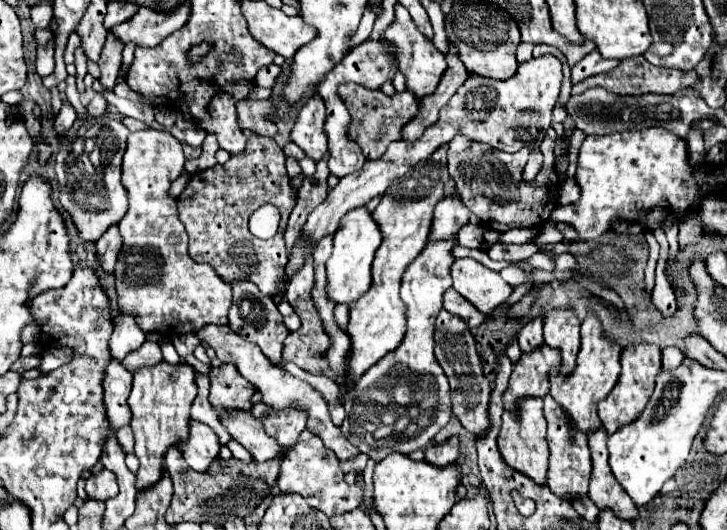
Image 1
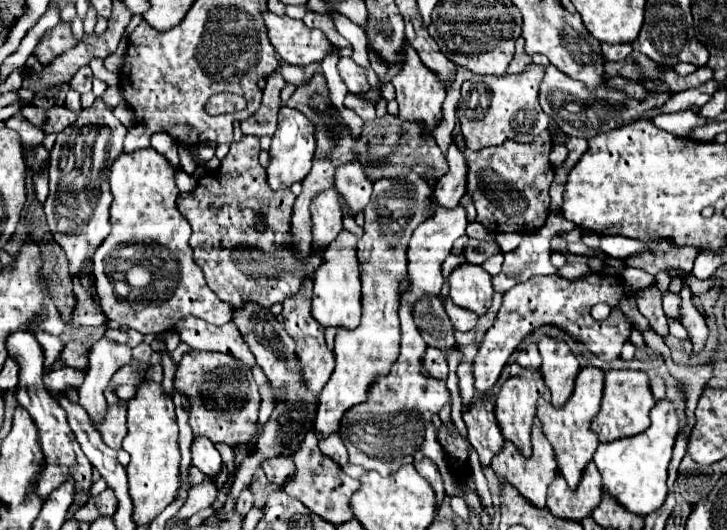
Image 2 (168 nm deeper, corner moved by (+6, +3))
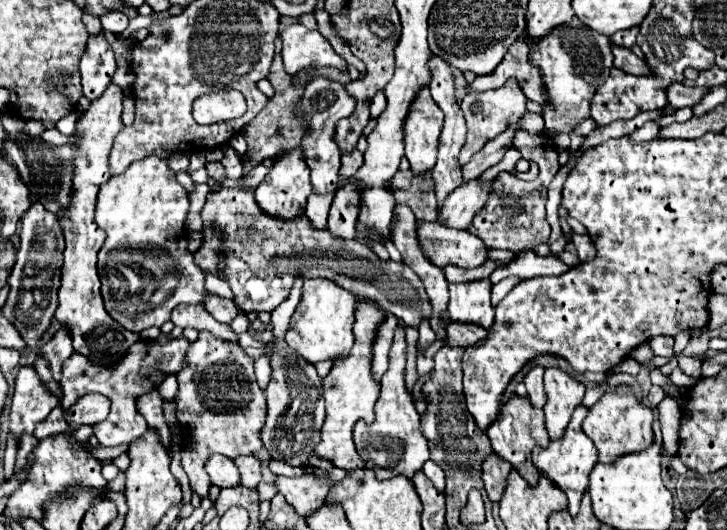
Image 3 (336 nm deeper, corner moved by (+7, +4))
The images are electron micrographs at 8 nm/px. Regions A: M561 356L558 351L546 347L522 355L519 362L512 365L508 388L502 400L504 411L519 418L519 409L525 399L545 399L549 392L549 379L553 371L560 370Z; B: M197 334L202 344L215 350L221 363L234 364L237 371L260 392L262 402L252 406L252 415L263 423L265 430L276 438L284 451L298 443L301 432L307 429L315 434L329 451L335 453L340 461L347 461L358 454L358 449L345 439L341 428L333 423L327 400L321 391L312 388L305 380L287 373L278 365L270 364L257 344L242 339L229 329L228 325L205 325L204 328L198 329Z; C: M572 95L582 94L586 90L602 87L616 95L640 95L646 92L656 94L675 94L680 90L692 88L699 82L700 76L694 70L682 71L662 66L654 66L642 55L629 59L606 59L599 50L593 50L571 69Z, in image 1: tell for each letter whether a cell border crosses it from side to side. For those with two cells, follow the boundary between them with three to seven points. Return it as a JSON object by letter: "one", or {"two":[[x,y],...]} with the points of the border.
{"A":"one","B":{"two":[[261,402],[277,409],[287,406],[302,408],[307,414],[306,428]]},"C":{"two":[[620,61],[609,71],[588,75],[573,84]]}}

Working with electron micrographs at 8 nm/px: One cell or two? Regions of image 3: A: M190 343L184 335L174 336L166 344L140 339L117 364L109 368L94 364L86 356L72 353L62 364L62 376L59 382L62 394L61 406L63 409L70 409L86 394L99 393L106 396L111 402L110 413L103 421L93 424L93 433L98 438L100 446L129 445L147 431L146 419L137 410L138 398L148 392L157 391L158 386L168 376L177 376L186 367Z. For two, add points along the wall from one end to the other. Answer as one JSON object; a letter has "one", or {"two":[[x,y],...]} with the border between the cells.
{"A":"one"}

